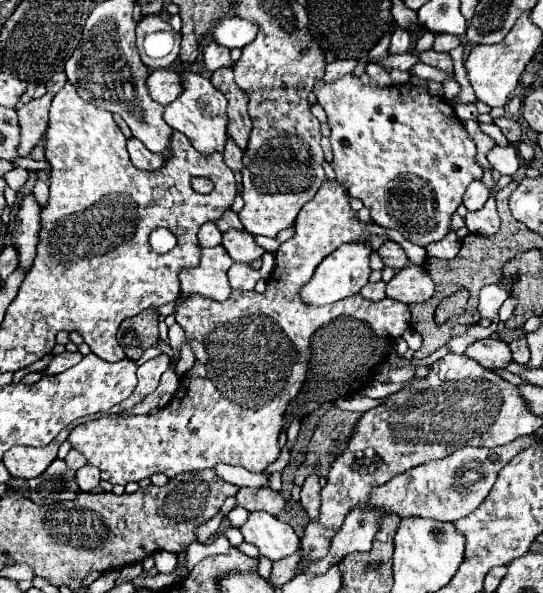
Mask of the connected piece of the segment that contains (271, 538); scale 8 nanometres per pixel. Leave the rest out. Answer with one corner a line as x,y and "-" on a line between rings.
265,511
251,513
241,533
245,541
257,545
259,553
271,561
285,559
299,549
299,537
293,527

